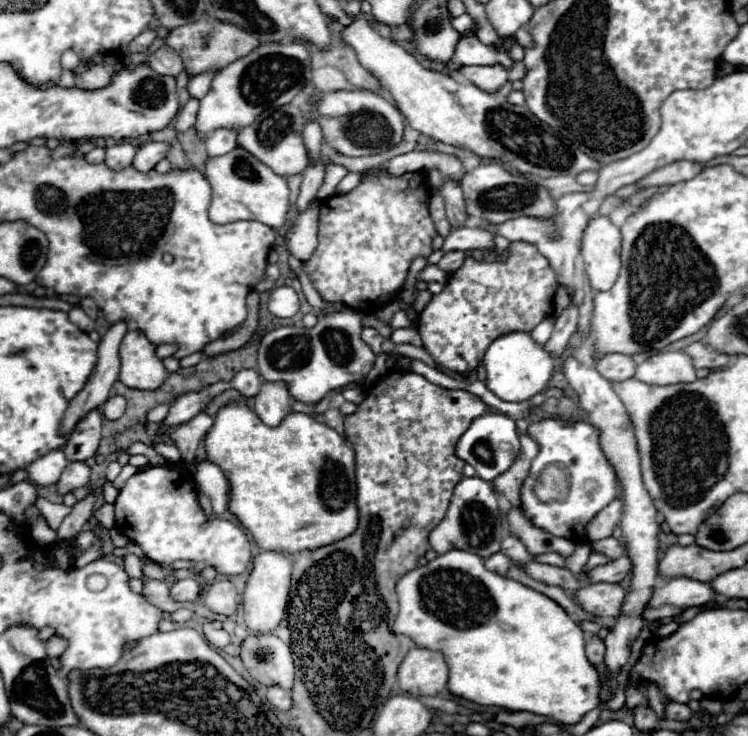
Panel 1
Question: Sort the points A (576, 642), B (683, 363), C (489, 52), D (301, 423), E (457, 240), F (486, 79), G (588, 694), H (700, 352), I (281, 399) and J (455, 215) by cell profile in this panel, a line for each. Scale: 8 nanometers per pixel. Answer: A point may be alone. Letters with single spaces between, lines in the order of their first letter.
A G
B
C
D
E
F
H
I
J

